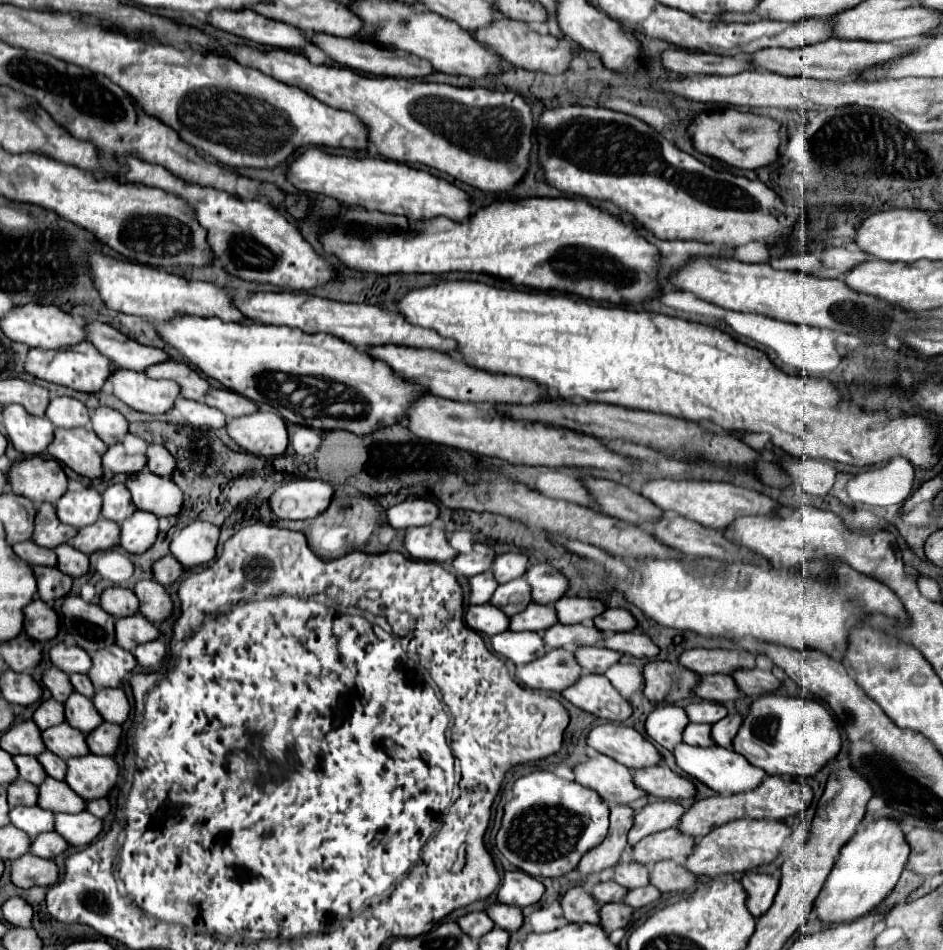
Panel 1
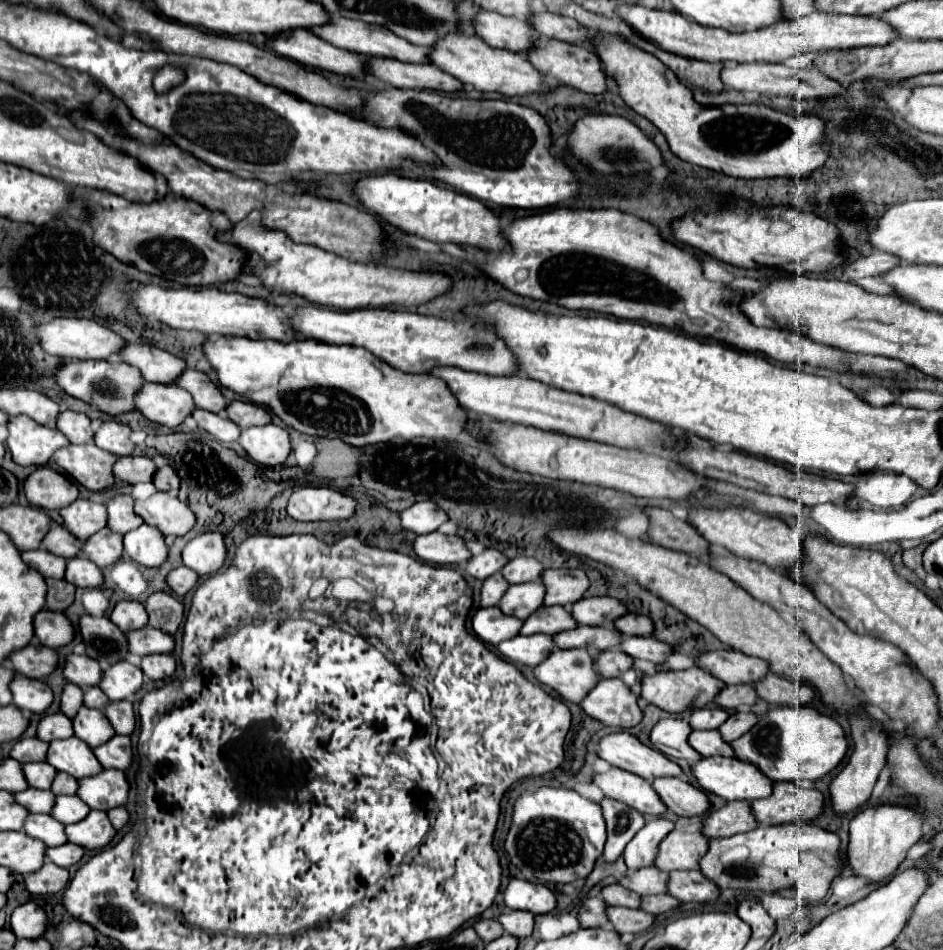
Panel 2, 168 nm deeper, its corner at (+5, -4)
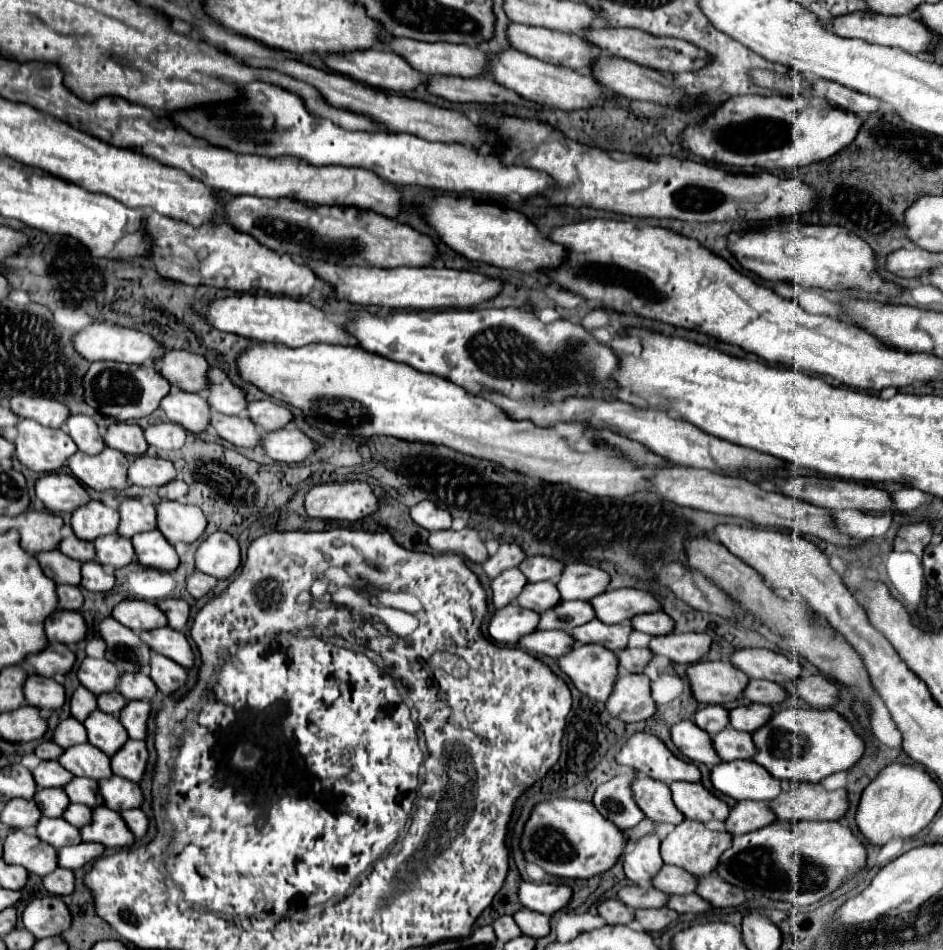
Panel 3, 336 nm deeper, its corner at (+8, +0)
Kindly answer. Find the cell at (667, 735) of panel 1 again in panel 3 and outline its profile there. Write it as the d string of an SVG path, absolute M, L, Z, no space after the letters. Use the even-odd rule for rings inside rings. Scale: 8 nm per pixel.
M681 721L681 723L673 725L671 739L679 747L679 751L695 763L705 763L711 767L721 763L721 757L713 749L711 735L703 729L699 729L693 721Z

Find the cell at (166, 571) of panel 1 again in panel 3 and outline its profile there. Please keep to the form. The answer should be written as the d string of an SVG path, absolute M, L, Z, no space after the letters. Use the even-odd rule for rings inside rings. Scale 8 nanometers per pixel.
M195 571L193 575L187 577L187 591L189 591L195 599L201 599L201 597L205 597L207 593L211 593L211 589L215 589L217 583L219 583L219 581L217 581L215 577Z

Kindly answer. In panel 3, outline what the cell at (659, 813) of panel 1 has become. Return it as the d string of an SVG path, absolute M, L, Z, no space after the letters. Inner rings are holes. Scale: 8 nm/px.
M651 833L637 841L637 847L633 849L633 853L625 853L623 867L629 881L633 881L639 887L645 887L661 871L663 859L659 855L659 843L661 843L659 837Z

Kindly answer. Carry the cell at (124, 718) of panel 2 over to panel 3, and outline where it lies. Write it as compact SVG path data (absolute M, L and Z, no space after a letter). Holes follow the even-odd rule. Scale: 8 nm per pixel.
M129 701L127 707L119 713L119 719L131 739L141 739L141 741L147 739L149 713L151 705L147 701Z

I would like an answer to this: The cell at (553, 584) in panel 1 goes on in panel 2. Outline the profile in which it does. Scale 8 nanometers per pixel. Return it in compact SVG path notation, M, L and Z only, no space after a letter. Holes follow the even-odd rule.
M546 569L540 577L546 587L544 605L570 605L578 601L588 589L588 577L580 569Z

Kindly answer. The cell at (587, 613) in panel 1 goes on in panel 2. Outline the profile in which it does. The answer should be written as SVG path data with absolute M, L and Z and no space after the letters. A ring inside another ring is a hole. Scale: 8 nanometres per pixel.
M582 597L570 605L576 625L610 625L624 613L626 607L612 597Z

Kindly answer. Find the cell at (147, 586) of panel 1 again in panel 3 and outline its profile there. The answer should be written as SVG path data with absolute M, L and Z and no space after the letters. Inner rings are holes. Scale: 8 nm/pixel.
M165 599L157 605L165 611L165 615L169 619L169 627L185 629L185 625L189 621L189 611L191 611L187 601L183 601L183 599Z

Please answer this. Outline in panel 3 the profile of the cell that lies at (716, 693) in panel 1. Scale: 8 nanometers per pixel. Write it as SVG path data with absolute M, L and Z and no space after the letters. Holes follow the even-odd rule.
M749 681L745 693L747 699L751 699L753 703L765 703L765 705L775 705L775 703L783 703L787 701L787 697L791 695L787 691L787 687L779 685L779 683L771 683L771 681Z

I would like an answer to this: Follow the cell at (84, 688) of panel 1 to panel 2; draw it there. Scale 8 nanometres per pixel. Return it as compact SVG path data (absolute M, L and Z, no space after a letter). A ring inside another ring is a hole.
M90 687L84 691L84 705L86 707L94 707L94 709L102 709L108 703L108 699L104 697L104 693L98 687Z

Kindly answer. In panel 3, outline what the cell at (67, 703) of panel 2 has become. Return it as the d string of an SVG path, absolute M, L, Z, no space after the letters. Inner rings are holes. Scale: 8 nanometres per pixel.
M83 685L73 693L71 699L71 715L77 721L85 721L93 711L97 709L97 695L93 695L89 689L85 689Z

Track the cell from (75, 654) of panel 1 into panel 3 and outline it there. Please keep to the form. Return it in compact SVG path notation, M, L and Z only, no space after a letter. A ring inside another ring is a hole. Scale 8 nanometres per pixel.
M87 657L79 671L77 677L81 681L81 685L85 685L91 693L101 695L101 693L111 693L117 689L121 671L107 659L91 659Z

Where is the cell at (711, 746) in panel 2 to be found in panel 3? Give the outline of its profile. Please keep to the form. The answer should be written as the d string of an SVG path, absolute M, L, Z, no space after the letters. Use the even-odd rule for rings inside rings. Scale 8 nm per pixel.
M727 727L721 733L713 735L713 747L723 761L753 759L757 753L757 747L753 743L753 735L737 731L733 727Z

